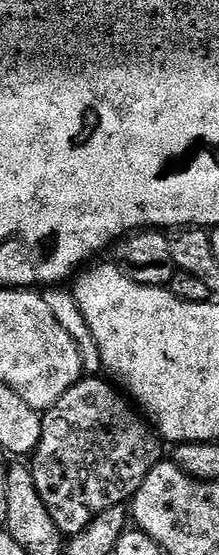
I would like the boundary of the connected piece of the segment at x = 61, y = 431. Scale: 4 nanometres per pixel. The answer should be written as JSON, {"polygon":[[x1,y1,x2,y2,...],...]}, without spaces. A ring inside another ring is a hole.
{"polygon":[[97,375,86,376,61,398,57,406,44,414,42,441,31,457,31,472,39,497,54,523,70,538,78,537,96,514,124,506,136,495,143,479,147,479,159,460,154,430,148,424,137,425,143,421,142,414,124,396,121,398,108,380,101,379]]}

